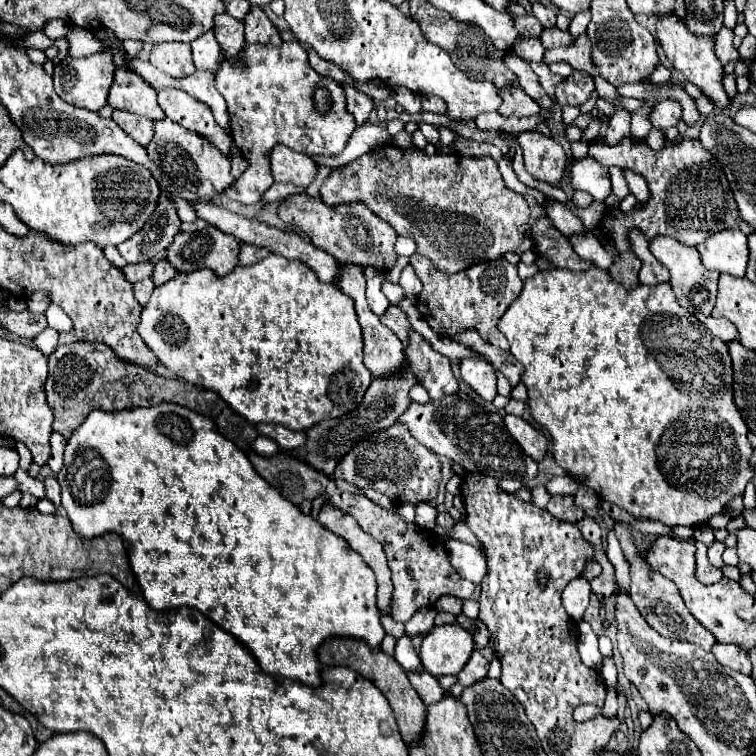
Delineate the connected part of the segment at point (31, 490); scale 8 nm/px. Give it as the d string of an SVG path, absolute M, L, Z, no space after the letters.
M22 468L14 474L14 478L20 482L20 492L32 494L32 496L36 496L36 498L44 498L46 492L44 492L44 482L42 482L42 480L28 476L28 472L24 472Z

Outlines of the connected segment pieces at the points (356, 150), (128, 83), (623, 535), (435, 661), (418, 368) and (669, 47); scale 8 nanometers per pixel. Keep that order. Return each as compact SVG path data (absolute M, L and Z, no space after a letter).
M364 122L364 126L358 126L358 130L354 130L354 134L342 154L336 154L333 157L313 155L311 158L318 165L328 166L332 169L340 168L340 166L346 166L348 162L352 162L356 156L362 156L364 152L372 152L376 148L388 146L390 142L392 142L392 138L384 126L374 126L370 122Z
M116 70L114 84L108 94L108 104L132 114L146 116L150 120L166 118L164 110L156 102L156 90L130 70Z
M618 522L614 524L614 532L622 544L622 550L624 550L624 556L626 560L630 562L630 576L632 576L632 588L630 588L630 598L632 602L638 606L640 614L644 616L644 620L658 632L662 634L664 638L670 638L670 640L686 640L686 642L694 642L698 646L702 646L704 650L712 650L712 646L716 644L716 638L712 636L712 632L708 632L704 626L700 626L700 622L696 622L696 618L692 618L692 614L686 610L684 606L684 600L680 598L676 586L668 580L668 578L662 578L662 574L656 574L646 562L644 558L638 554L632 538L630 538L630 532L620 526Z
M460 624L434 626L420 646L420 660L434 676L458 674L474 650L472 636Z
M412 330L410 344L406 348L406 356L410 358L410 366L432 400L440 400L442 396L456 394L458 380L454 378L452 364L446 356L436 352L430 342Z
M674 14L658 16L656 26L658 26L658 40L660 40L660 44L664 48L664 54L670 60L672 68L682 72L688 82L698 86L702 90L702 94L708 96L718 110L728 110L732 100L730 100L730 96L726 94L726 90L722 86L724 66L720 64L720 60L714 54L714 40L712 38L696 38L694 34L688 34L688 28L684 26L684 22L680 22Z

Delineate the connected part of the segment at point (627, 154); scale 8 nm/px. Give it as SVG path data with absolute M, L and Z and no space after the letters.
M624 138L618 146L608 146L606 142L596 140L588 148L588 156L602 166L626 166L642 174L652 194L648 204L636 206L628 214L622 214L620 210L606 210L606 214L600 218L602 232L610 236L620 250L620 256L614 258L610 272L612 278L616 278L616 282L620 282L622 286L636 288L640 272L640 260L630 254L628 242L624 242L624 230L628 230L628 226L640 226L640 230L644 230L648 238L652 238L652 234L668 234L678 242L684 242L686 246L698 246L710 234L728 228L738 228L744 234L754 232L754 228L740 218L722 166L700 144L700 140L682 140L682 144L666 146L658 152L652 152L646 142L638 142L636 146L632 146L628 138Z

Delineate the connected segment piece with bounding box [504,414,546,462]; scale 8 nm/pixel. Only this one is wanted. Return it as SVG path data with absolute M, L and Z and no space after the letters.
M504 416L504 426L514 436L514 440L520 444L524 454L528 454L532 460L540 462L546 456L546 436L544 432L532 428L526 420L518 416Z

